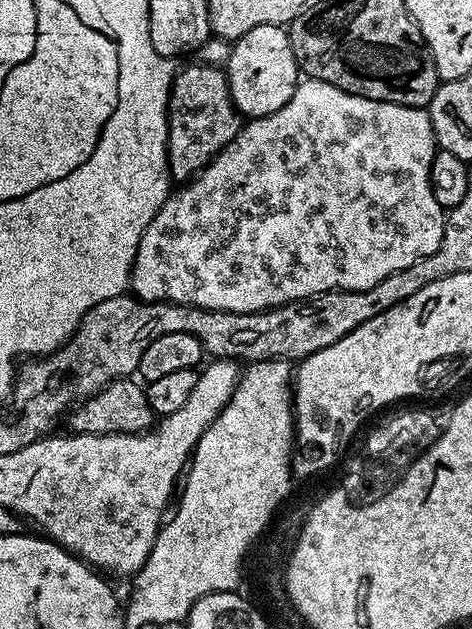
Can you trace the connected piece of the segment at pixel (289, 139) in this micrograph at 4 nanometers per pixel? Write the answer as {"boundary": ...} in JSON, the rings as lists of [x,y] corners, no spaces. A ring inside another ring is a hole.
{"boundary":[[[300,79],[293,90],[293,98],[289,98],[281,110],[273,110],[273,114],[268,116],[248,119],[233,140],[196,176],[180,183],[167,197],[161,210],[157,210],[153,222],[149,222],[141,234],[135,264],[131,267],[130,291],[140,300],[149,302],[191,304],[194,308],[226,312],[263,312],[266,308],[279,308],[283,304],[295,304],[298,300],[310,300],[322,292],[369,290],[369,286],[377,286],[381,278],[389,278],[389,274],[397,274],[397,270],[405,270],[405,266],[413,266],[413,262],[429,258],[429,254],[441,246],[445,209],[437,202],[437,198],[433,198],[433,186],[429,182],[429,170],[436,151],[431,113],[427,108],[370,100],[349,94],[337,86],[329,86],[329,82]]]}

